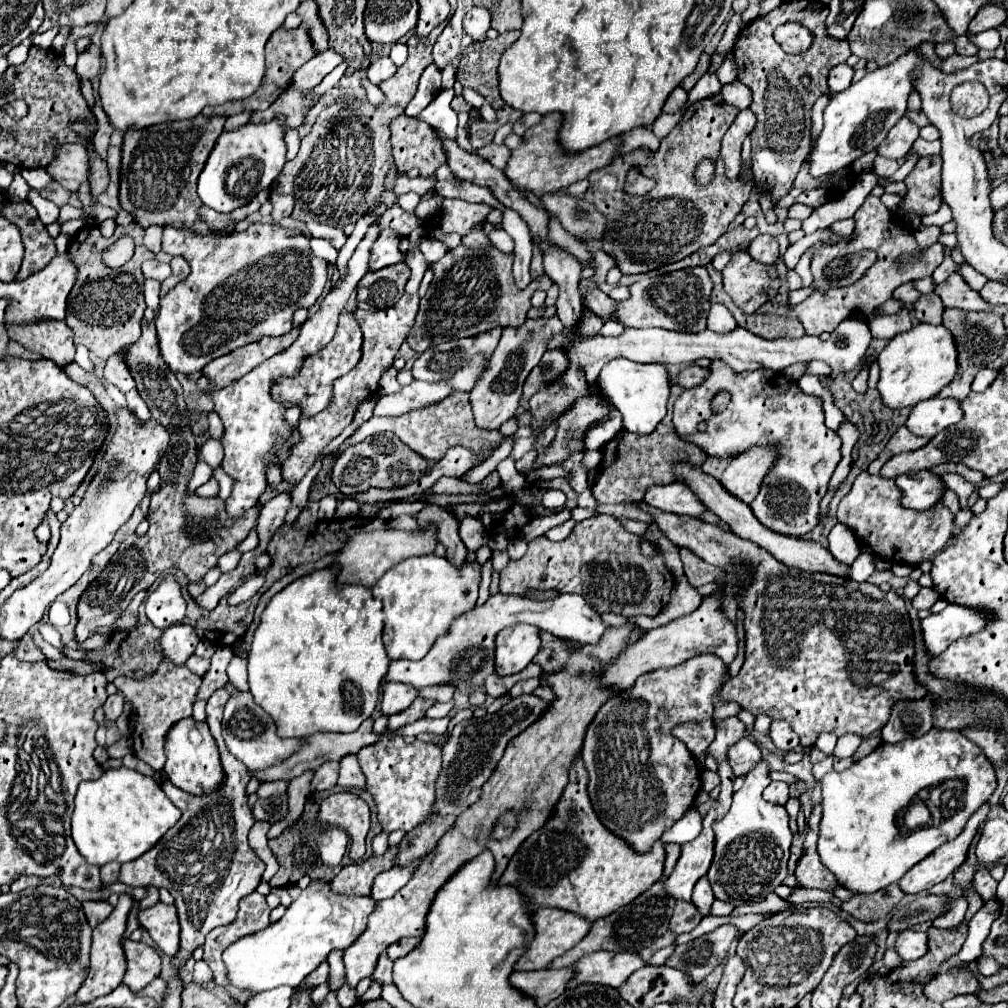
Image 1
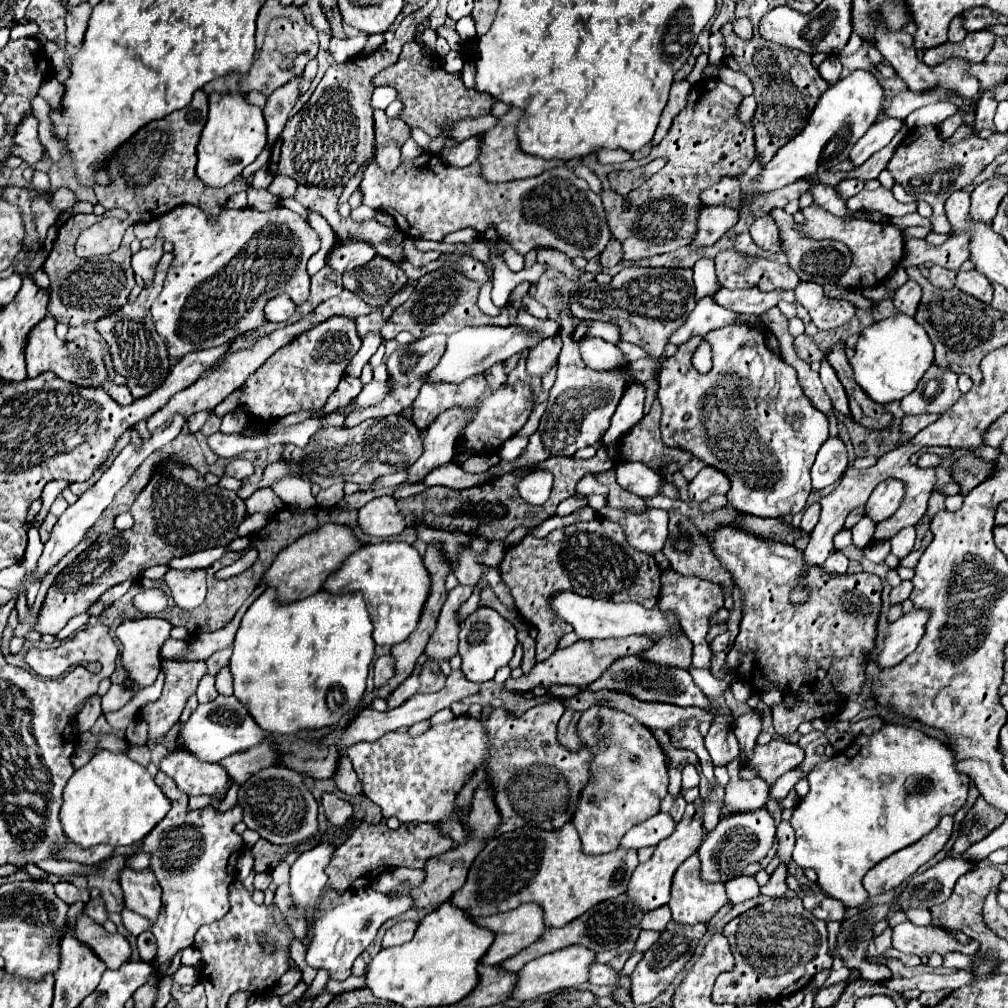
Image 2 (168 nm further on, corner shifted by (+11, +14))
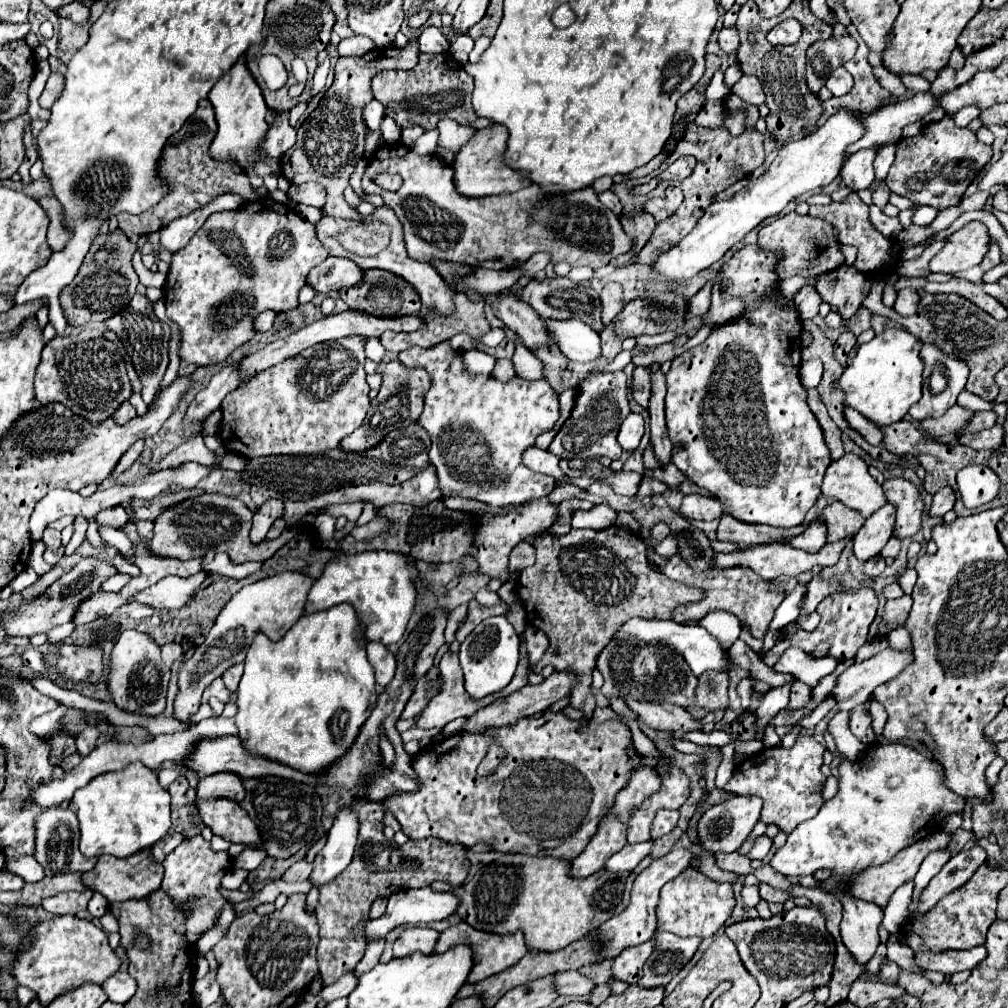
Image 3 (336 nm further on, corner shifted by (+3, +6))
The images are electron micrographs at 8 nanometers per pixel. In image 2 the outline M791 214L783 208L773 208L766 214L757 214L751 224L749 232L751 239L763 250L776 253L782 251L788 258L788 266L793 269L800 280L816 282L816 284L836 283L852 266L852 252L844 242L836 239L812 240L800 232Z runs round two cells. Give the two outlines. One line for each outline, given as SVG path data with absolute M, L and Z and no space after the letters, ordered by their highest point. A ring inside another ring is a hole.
M773 208L768 215L773 217L779 229L780 248L788 258L788 266L797 273L800 280L816 282L819 285L836 283L852 266L852 252L844 242L838 242L836 239L812 240L806 238L793 221L792 215L787 214L783 208Z
M757 214L752 223L749 232L757 246L773 253L781 251L779 229L771 215Z

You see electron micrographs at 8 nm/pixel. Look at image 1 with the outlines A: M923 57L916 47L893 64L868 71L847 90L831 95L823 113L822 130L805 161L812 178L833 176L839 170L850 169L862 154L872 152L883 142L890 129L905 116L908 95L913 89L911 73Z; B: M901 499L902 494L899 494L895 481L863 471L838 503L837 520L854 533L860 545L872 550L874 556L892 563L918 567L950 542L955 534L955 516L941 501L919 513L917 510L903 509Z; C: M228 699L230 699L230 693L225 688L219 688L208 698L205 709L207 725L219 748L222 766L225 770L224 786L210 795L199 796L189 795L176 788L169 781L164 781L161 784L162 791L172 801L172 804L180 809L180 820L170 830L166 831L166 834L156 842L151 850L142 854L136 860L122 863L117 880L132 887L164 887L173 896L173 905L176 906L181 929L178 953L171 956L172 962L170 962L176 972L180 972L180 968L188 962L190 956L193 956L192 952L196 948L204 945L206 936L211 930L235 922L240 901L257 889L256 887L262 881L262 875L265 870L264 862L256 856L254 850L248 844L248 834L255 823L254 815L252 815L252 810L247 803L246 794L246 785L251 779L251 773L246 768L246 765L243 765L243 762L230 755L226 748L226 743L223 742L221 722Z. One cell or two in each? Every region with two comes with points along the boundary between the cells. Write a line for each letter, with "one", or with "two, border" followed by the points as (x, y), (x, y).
A: one
B: one
C: one

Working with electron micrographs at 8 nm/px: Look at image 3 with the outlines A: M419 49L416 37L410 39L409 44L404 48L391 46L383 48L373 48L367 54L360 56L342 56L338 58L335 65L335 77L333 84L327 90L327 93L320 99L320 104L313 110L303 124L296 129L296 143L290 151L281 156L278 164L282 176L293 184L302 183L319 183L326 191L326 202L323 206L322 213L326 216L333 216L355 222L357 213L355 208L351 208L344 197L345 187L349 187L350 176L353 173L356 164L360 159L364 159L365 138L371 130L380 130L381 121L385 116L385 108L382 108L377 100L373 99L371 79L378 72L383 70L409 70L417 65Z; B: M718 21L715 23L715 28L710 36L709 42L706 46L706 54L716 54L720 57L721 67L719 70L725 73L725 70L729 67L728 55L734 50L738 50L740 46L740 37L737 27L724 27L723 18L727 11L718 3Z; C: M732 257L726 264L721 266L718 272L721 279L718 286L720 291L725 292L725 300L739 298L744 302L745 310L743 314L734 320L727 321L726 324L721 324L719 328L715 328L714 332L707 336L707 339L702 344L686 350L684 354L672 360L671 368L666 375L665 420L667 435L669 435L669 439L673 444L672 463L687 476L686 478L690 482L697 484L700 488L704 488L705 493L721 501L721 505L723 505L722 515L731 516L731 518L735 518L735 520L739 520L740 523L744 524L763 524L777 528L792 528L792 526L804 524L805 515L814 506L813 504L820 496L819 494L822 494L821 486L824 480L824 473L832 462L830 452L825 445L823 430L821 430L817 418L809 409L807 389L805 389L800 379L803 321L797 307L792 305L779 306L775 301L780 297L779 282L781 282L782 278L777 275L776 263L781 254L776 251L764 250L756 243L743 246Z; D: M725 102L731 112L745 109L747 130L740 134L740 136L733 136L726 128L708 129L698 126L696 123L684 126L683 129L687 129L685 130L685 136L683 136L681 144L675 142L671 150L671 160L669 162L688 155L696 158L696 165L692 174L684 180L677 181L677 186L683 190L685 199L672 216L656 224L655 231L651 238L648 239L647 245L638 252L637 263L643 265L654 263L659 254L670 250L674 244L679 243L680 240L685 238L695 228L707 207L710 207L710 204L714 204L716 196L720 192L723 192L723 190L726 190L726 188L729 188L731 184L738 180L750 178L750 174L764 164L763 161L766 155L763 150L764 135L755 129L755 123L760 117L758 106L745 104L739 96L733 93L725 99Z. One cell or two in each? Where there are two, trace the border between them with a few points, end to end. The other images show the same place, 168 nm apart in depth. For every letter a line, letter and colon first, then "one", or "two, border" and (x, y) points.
A: two, border (374, 99), (371, 99), (361, 111), (362, 121), (370, 130)
B: two, border (723, 26), (718, 32), (717, 42), (726, 53)
C: one
D: one

